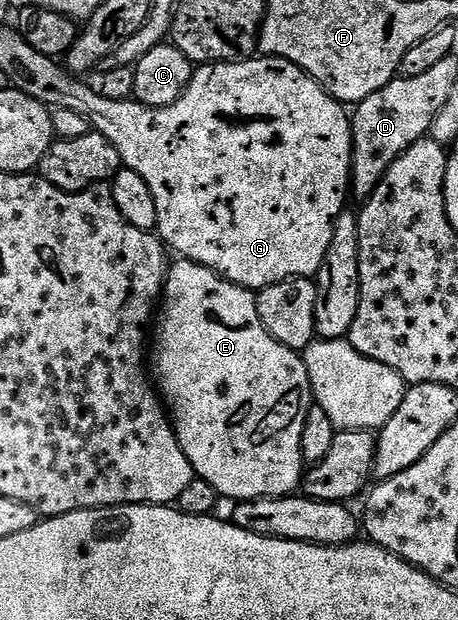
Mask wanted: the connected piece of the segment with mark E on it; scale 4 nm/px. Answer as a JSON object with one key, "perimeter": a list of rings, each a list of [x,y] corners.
{"perimeter":[[[180,259],[177,262],[177,265],[175,262],[169,268],[168,277],[164,281],[162,304],[154,321],[154,336],[150,341],[150,373],[175,428],[178,443],[186,459],[190,459],[192,472],[199,480],[210,483],[210,487],[214,487],[214,491],[221,498],[229,497],[232,503],[258,501],[267,497],[291,497],[301,488],[306,472],[306,462],[302,455],[302,427],[306,423],[308,410],[314,404],[312,384],[304,366],[304,358],[297,350],[278,343],[264,330],[256,306],[256,293],[253,290],[243,289],[240,285],[230,283],[214,271],[193,261]]]}

